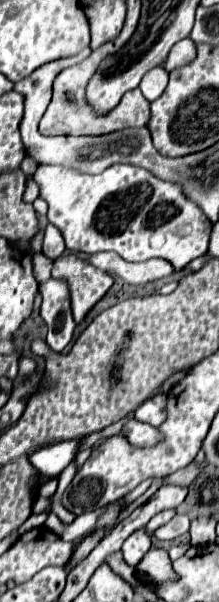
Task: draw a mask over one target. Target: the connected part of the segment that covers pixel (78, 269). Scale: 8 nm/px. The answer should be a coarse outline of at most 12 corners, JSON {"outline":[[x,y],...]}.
{"outline":[[76,254],[54,260],[52,278],[70,288],[72,314],[86,312],[114,278]]}

